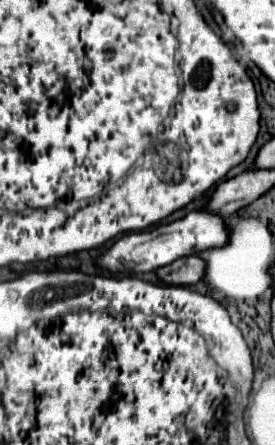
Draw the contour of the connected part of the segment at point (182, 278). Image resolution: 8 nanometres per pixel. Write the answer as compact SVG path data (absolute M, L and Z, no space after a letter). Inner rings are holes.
M198 256L178 258L176 262L156 270L156 276L164 284L172 284L172 286L192 286L202 278L202 274L204 274L204 260Z

